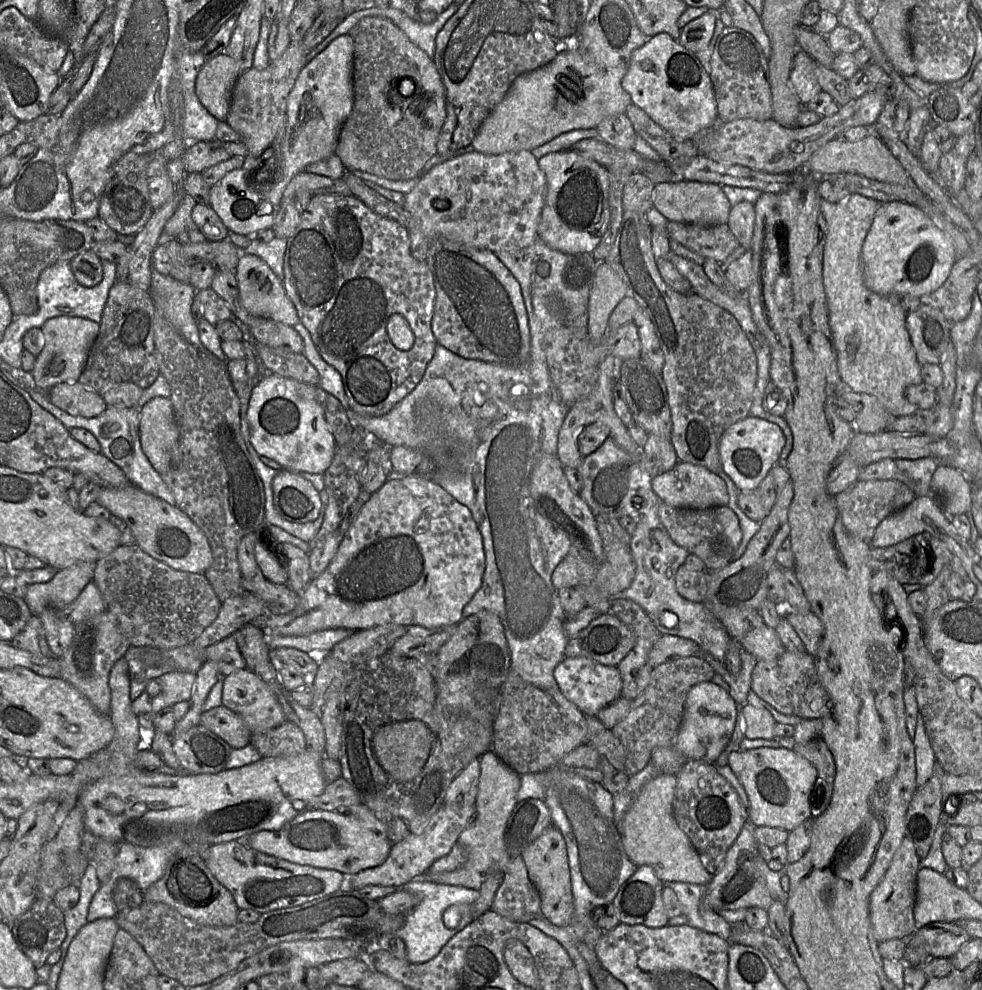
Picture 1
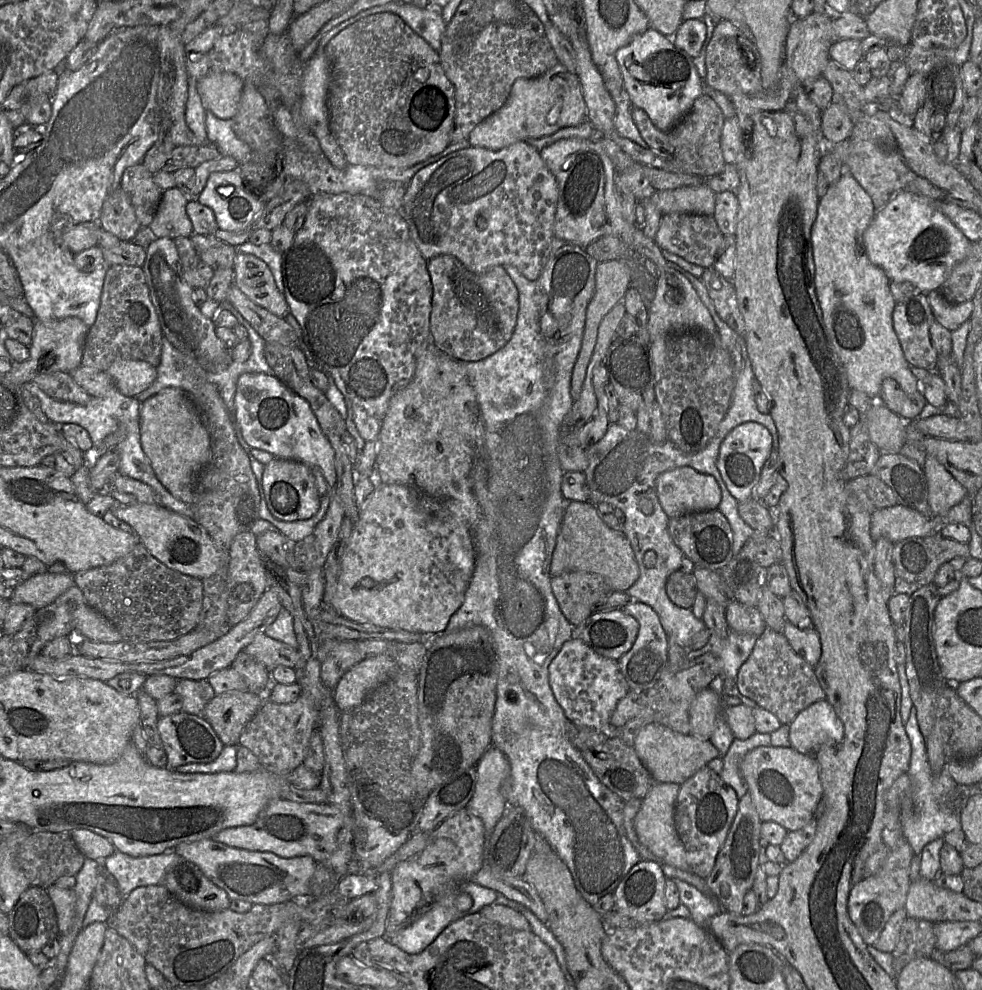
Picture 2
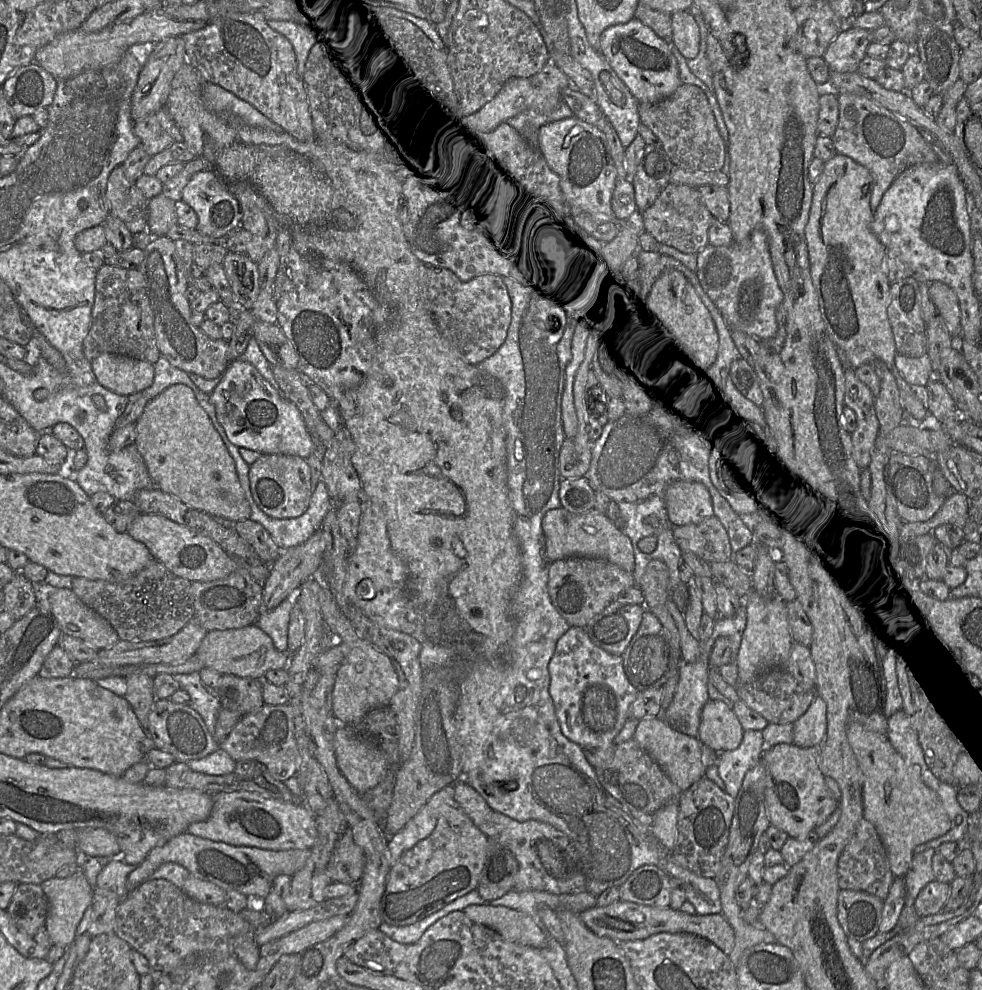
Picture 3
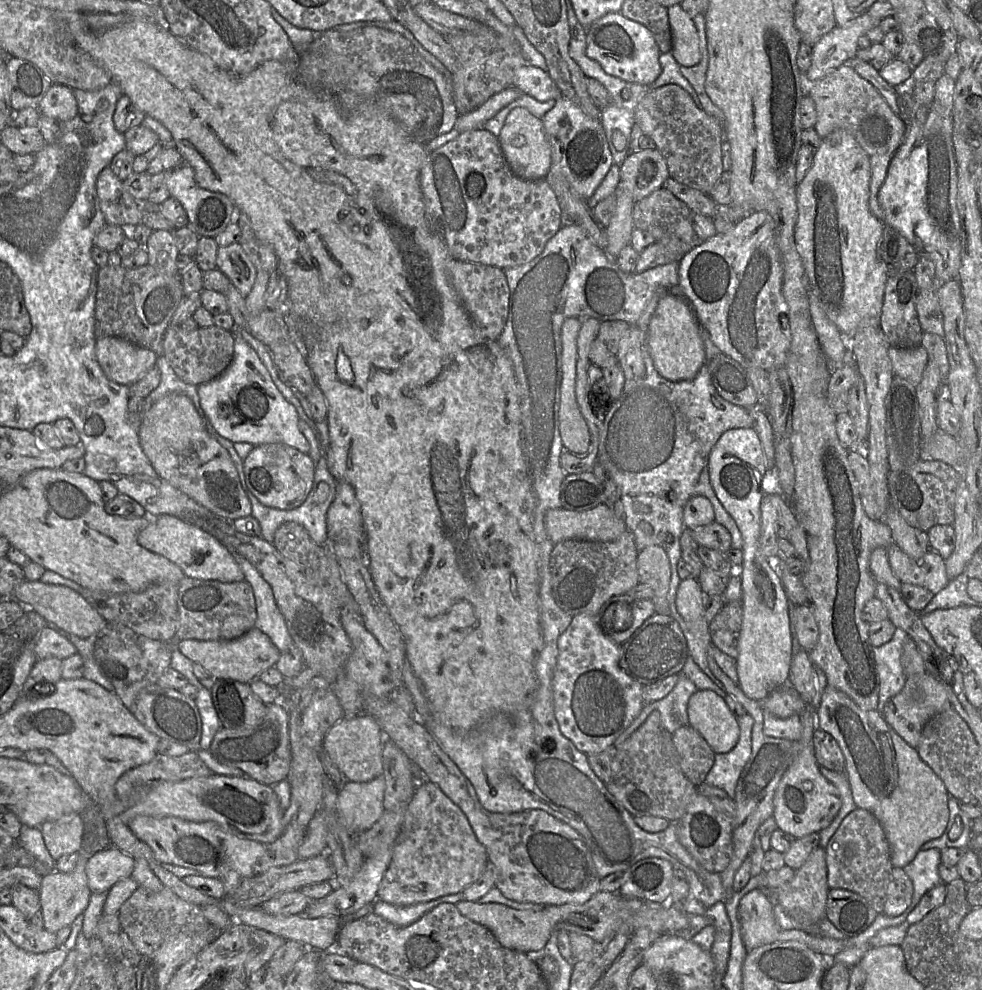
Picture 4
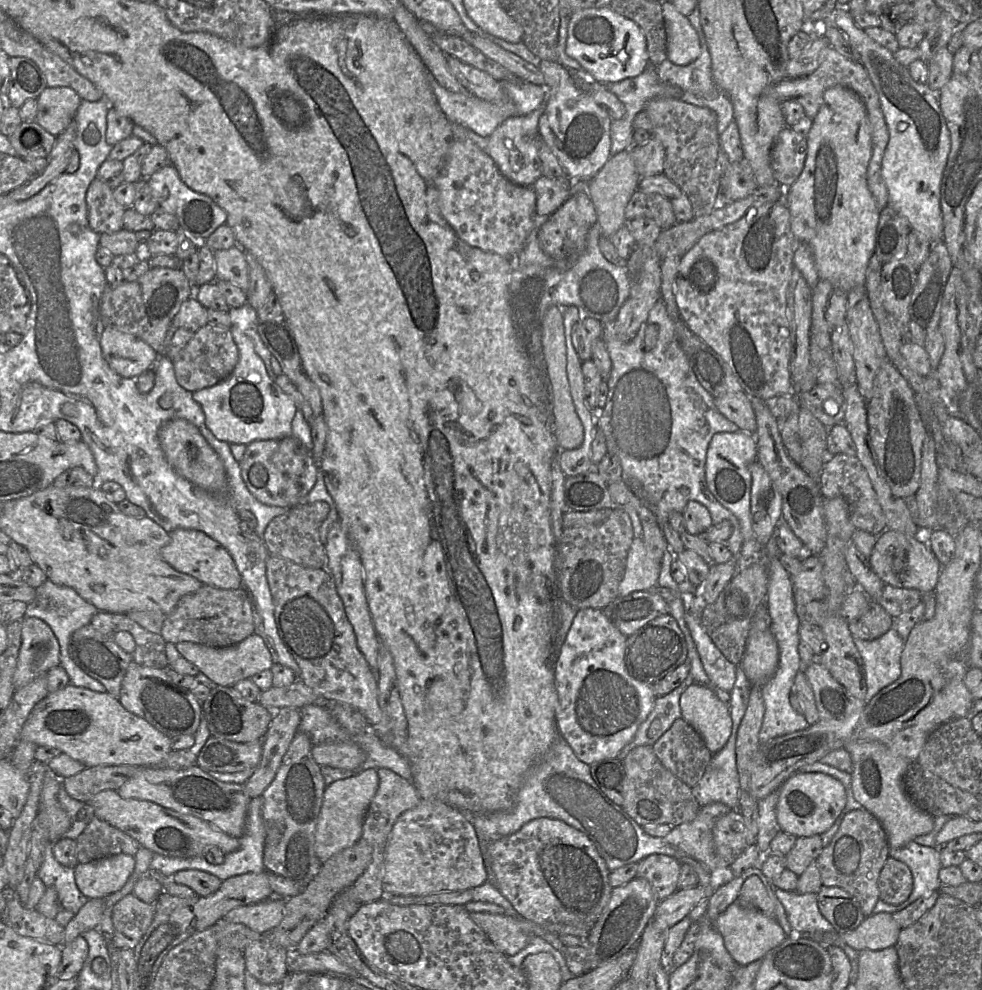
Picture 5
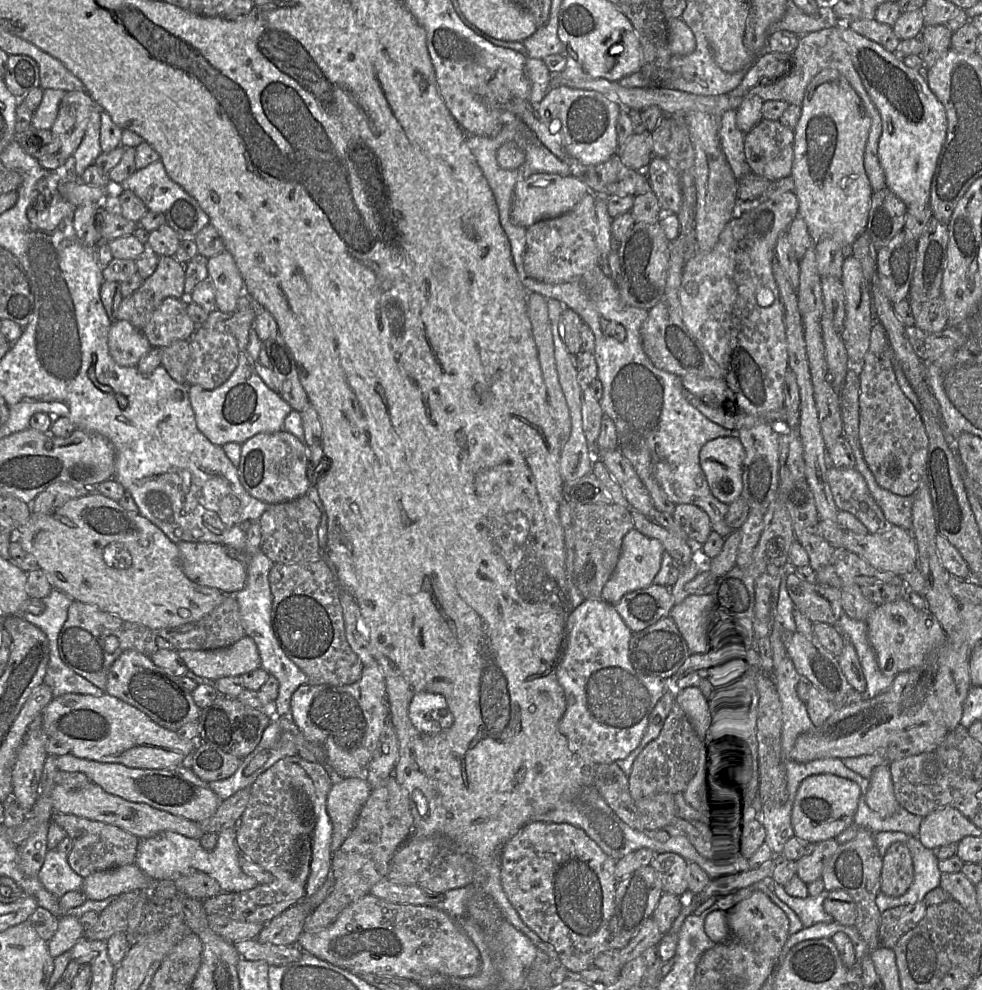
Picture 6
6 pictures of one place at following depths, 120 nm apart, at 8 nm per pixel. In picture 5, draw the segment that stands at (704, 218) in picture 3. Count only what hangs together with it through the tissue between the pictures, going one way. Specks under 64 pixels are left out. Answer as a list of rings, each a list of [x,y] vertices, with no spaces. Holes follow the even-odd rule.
[[[638,190],[627,203],[625,217],[627,221],[638,217],[650,218],[655,221],[661,230],[669,229],[677,223],[669,198]]]

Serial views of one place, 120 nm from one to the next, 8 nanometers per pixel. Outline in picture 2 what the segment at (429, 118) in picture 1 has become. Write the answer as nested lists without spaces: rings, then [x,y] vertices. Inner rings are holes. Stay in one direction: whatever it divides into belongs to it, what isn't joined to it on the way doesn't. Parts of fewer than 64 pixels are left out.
[[[378,13],[364,17],[335,35],[326,45],[325,53],[331,62],[331,82],[328,93],[329,128],[334,139],[351,165],[409,168],[442,152],[450,144],[450,130],[455,114],[455,89],[442,67],[439,52],[416,34],[398,15]]]

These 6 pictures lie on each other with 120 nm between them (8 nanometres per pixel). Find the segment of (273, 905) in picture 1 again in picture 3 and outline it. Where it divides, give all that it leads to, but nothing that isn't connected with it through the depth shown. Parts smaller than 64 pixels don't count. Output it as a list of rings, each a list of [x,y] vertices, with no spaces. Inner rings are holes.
[[[184,832],[164,844],[153,848],[145,860],[127,878],[128,893],[163,863],[174,862],[185,867],[191,874],[220,886],[224,891],[236,890],[245,896],[254,895],[264,900],[274,879],[279,875],[292,877],[302,869],[311,855],[311,849],[267,850],[248,846],[232,846]]]

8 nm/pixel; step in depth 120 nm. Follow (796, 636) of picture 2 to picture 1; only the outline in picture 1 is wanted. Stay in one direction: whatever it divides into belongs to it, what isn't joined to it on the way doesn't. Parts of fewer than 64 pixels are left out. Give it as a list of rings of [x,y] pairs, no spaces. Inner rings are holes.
[[[810,610],[808,612],[786,611],[785,617],[802,640],[806,652],[815,657],[823,635],[821,620]]]

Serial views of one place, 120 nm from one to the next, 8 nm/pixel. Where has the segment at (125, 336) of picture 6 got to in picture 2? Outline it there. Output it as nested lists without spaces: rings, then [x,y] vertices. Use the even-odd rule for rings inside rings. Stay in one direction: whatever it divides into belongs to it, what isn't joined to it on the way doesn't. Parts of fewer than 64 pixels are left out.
[[[117,360],[106,372],[119,393],[126,397],[136,397],[155,381],[157,367],[144,361]]]

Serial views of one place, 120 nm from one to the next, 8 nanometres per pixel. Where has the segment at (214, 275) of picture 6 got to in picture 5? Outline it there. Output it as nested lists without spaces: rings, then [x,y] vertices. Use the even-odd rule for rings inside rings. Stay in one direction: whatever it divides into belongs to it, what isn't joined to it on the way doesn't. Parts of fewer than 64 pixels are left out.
[[[238,244],[229,249],[214,251],[216,278],[228,281],[245,291],[249,286],[248,263]]]

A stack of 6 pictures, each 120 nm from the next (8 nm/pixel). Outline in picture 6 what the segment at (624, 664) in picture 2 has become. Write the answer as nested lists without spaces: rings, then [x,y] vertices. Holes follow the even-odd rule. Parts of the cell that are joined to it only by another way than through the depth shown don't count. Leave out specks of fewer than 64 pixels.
[[[670,616],[634,632],[630,640],[630,659],[634,668],[649,676],[671,678],[691,655],[685,638]]]

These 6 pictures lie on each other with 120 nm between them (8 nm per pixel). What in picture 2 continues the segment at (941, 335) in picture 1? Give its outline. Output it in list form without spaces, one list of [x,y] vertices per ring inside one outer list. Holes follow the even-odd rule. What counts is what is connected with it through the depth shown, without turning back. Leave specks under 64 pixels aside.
[[[919,291],[896,302],[892,320],[904,357],[910,366],[935,371],[938,354],[929,332],[935,317],[926,294]]]

